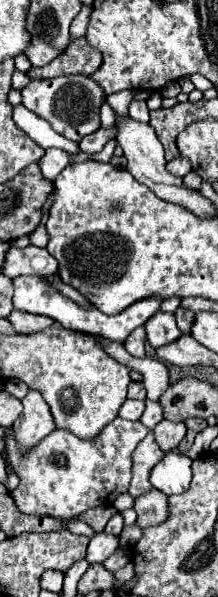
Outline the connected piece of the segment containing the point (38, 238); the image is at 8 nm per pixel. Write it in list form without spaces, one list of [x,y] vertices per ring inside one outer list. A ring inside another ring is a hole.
[[[39,224],[39,228],[37,228],[29,238],[31,238],[31,244],[33,244],[33,246],[41,248],[46,248],[47,240],[49,240],[47,230],[45,230],[45,226],[43,226],[43,224]]]

